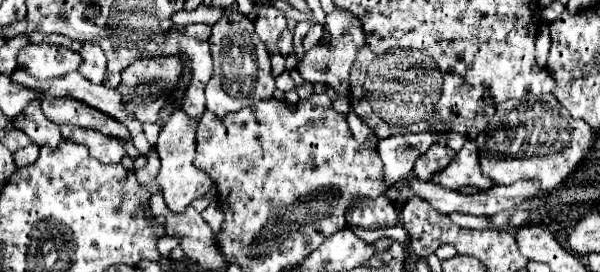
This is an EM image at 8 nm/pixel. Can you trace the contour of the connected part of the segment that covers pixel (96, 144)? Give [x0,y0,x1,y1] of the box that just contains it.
[60,126,124,164]

